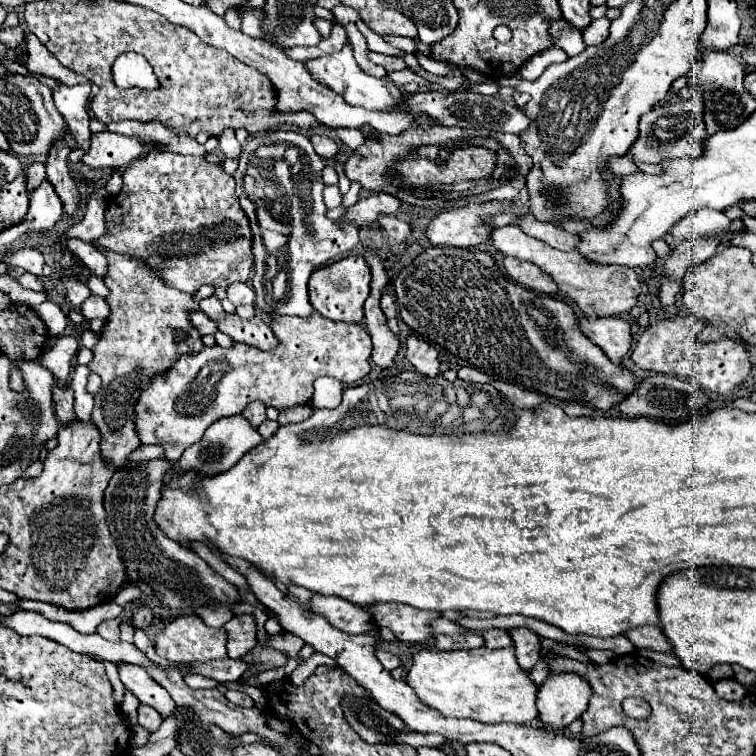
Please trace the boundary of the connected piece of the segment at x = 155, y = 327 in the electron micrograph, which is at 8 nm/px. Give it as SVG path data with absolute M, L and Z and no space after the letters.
M104 247L98 249L108 255L110 263L104 281L110 287L106 301L112 307L112 315L100 333L100 341L92 349L94 361L88 365L102 379L102 387L94 397L92 423L102 433L102 457L116 469L122 469L128 465L128 455L134 453L140 443L134 429L134 403L138 401L142 387L146 387L146 379L170 369L170 365L178 361L178 355L202 349L198 331L192 327L190 319L186 319L186 311L198 311L200 307L192 295L166 287L162 279L158 279L144 263L138 263L138 259L130 259Z

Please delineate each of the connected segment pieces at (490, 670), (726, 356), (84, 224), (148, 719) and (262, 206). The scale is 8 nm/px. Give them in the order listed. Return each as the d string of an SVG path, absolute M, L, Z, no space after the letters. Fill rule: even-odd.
M514 647L506 649L470 649L470 651L418 651L412 655L412 667L408 669L404 681L414 689L416 697L440 711L444 717L456 717L456 719L472 719L480 723L516 723L516 725L528 725L538 717L536 709L536 687L530 683L528 673L522 671L516 663Z
M694 315L662 319L656 325L646 327L646 331L636 343L632 361L640 369L692 381L692 383L698 383L702 389L708 389L714 393L728 393L728 391L738 389L746 381L752 369L746 347L742 343L734 343L732 339L720 339L714 343L698 343L698 333L702 331L702 327L704 323Z
M104 187L96 189L88 197L84 219L62 233L59 240L60 246L67 249L67 240L70 237L78 237L82 241L94 241L100 235L104 235L106 233L106 227L104 227L104 207L106 205L108 205L108 191Z
M140 705L138 707L138 723L140 723L140 727L144 727L146 731L156 731L158 729L158 725L162 725L162 715L154 709L154 707L150 707L150 705Z
M274 131L266 135L256 135L242 147L240 163L234 173L236 195L250 219L250 227L254 233L256 275L252 279L252 285L256 291L256 305L264 313L300 317L310 315L314 311L308 301L308 279L312 271L318 265L330 261L332 257L354 249L360 241L358 227L353 221L345 223L342 220L328 219L324 203L310 203L310 183L322 177L324 167L326 161L314 153L314 149L310 147L310 139L294 131ZM266 145L282 145L284 149L296 147L298 161L290 165L284 155L262 157ZM280 271L288 273L288 287L284 297L280 301L274 301L270 295L272 281Z

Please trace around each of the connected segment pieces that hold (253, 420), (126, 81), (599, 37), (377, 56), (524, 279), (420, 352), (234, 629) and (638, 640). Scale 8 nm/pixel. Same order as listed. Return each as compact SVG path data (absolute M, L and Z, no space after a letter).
M254 401L254 403L250 403L250 405L244 409L242 415L248 419L248 423L250 423L254 429L258 429L260 423L266 419L266 405L264 405L262 401Z
M122 53L114 61L114 83L120 89L140 87L140 89L154 89L158 87L158 79L146 61L146 57L138 53Z
M606 17L592 21L592 23L584 29L584 39L586 39L586 43L588 43L588 45L600 45L600 43L604 43L606 37L608 37L608 33L610 33L608 27L610 27L610 21L608 21Z
M368 51L368 57L370 57L374 63L382 65L388 73L392 73L392 71L402 71L402 69L406 69L406 67L408 67L408 65L406 65L406 61L404 61L402 57L398 57L398 55L382 55L382 53Z
M504 257L502 269L514 283L518 283L526 289L538 291L540 295L554 295L558 291L556 283L546 273L542 273L534 263L518 261L514 257Z
M410 335L408 341L406 341L406 359L416 367L416 371L428 375L428 377L434 377L438 375L438 351L424 339L416 337L416 335Z
M238 615L226 623L228 633L228 657L230 659L242 659L246 653L250 653L258 641L256 641L256 623L252 615Z
M644 625L644 627L632 629L632 631L624 633L624 637L626 637L636 649L670 653L670 643L668 643L666 637L662 635L660 627L656 627L656 625Z

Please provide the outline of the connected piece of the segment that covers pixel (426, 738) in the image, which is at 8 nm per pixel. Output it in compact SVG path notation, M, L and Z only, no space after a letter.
M344 695L344 717L350 723L350 727L370 745L378 743L400 743L410 745L414 749L418 747L436 747L442 749L446 745L446 739L442 735L426 735L418 731L410 731L398 715L378 707L378 705L360 705L360 699L356 695Z

